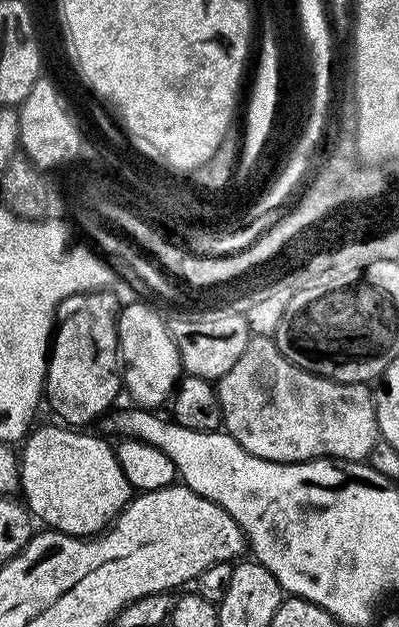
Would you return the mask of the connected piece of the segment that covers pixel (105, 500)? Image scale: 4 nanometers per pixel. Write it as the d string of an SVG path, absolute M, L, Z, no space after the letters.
M39 425L19 449L20 496L24 504L50 530L72 537L98 536L135 493L127 483L127 475L123 475L123 467L119 467L116 448L77 427Z

